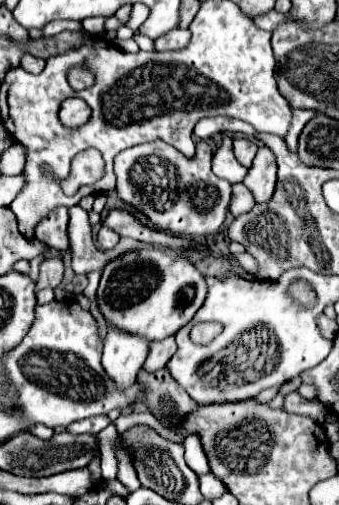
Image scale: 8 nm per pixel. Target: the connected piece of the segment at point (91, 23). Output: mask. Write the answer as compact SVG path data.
M87 18L83 20L83 28L91 34L101 34L105 32L105 18Z

